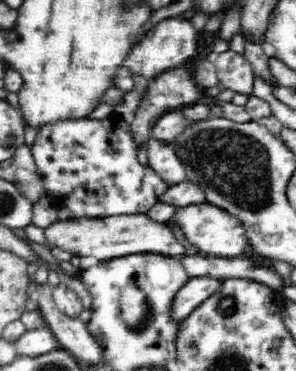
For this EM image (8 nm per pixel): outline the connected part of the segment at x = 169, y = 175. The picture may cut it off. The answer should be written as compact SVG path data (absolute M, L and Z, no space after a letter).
M152 139L147 144L148 167L169 187L185 181L184 168L173 154L171 145Z

